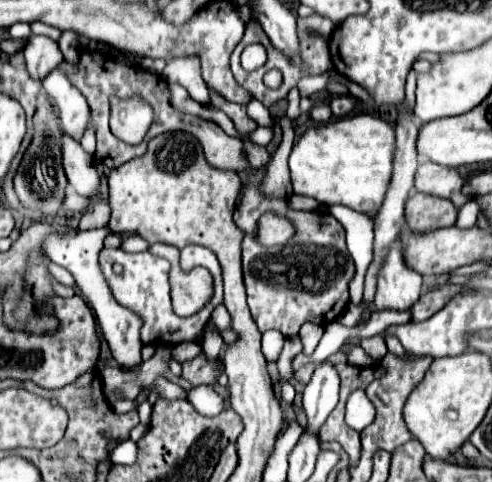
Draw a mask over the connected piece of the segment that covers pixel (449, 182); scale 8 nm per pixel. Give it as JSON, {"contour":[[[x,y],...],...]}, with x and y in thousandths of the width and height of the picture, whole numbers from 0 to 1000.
{"contour":[[[866,336],[866,340],[854,340],[850,357],[846,357],[846,394],[850,398],[919,415],[927,432],[935,432],[939,423],[959,415],[951,402],[939,398],[943,382],[947,382],[947,373],[927,349],[898,344],[898,340]]]}

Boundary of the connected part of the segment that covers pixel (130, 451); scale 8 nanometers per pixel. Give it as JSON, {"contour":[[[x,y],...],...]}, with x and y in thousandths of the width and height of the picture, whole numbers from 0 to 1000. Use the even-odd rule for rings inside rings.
{"contour":[[[256,913],[256,917],[244,917],[244,921],[228,934],[224,959],[228,959],[228,963],[256,963],[256,967],[264,967],[264,963],[276,959],[276,946],[280,946],[280,925],[276,925],[276,917]]]}

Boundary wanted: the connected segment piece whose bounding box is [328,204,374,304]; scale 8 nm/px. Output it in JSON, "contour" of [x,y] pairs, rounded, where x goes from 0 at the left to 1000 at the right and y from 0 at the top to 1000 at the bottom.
{"contour":[[[675,423],[667,427],[667,436],[703,477],[707,523],[724,552],[724,573],[711,585],[711,622],[720,631],[732,631],[744,560],[760,539],[760,461],[748,448],[736,448],[732,440],[691,423]]]}

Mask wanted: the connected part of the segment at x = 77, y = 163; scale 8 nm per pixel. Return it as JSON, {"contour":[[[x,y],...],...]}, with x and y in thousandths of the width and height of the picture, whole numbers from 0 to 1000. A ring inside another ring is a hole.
{"contour":[[[122,261],[122,286],[126,286],[126,344],[138,378],[154,390],[163,407],[175,411],[195,407],[207,386],[203,386],[199,357],[191,349],[191,328],[175,320],[163,295],[138,282],[126,261]]]}

